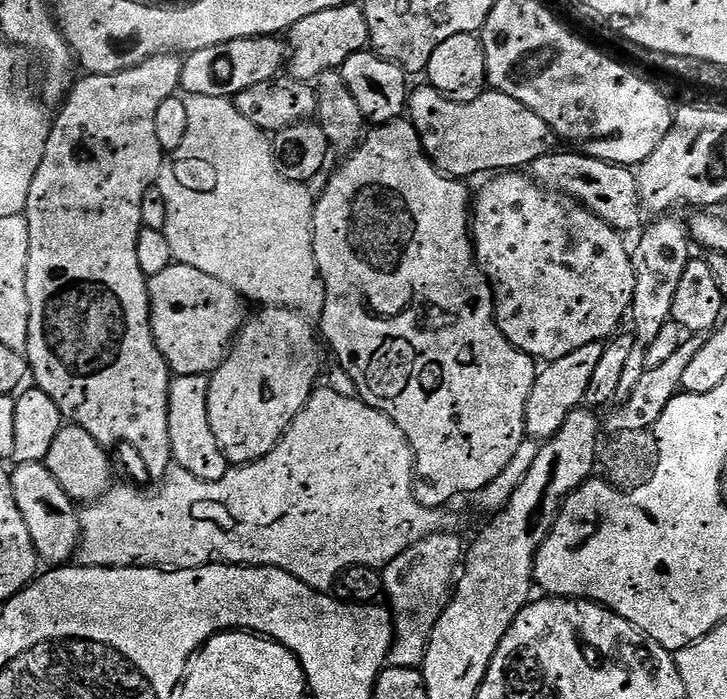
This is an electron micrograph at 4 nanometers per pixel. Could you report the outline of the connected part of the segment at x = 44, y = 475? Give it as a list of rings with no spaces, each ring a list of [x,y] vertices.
[[[47,463],[18,464],[11,469],[14,502],[30,530],[37,557],[48,566],[64,566],[77,555],[80,546],[80,512],[77,505],[58,486],[58,478],[50,474]]]

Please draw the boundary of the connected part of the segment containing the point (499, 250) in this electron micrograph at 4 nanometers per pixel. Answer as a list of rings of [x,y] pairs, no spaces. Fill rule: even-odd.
[[[505,170],[485,180],[480,193],[475,193],[470,223],[476,259],[494,285],[496,324],[506,339],[526,355],[547,362],[578,346],[615,337],[616,327],[629,315],[636,285],[633,253],[624,245],[625,237],[589,208],[537,184],[523,171]]]

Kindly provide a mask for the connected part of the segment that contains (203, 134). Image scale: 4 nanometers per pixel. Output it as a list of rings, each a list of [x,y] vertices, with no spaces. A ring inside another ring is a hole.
[[[206,94],[185,95],[186,115],[190,126],[186,130],[186,138],[178,150],[167,153],[164,165],[160,167],[158,187],[162,198],[166,198],[166,242],[170,242],[170,250],[175,263],[194,266],[194,270],[202,270],[202,274],[210,274],[210,278],[218,278],[218,282],[226,282],[245,301],[256,303],[256,306],[274,308],[290,308],[309,318],[319,317],[324,310],[324,279],[318,270],[318,262],[314,258],[314,238],[312,237],[312,219],[316,209],[313,189],[307,184],[290,182],[290,178],[282,178],[278,174],[278,166],[274,166],[272,146],[269,137],[261,132],[254,122],[246,122],[242,114],[238,114],[235,103],[229,98],[206,98]]]

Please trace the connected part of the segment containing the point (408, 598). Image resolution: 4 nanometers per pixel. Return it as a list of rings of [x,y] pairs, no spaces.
[[[455,531],[435,532],[402,550],[394,562],[384,565],[383,595],[388,596],[391,615],[394,617],[392,645],[387,663],[394,668],[419,669],[430,642],[430,634],[452,599],[454,581],[466,555],[465,541],[455,536]]]

